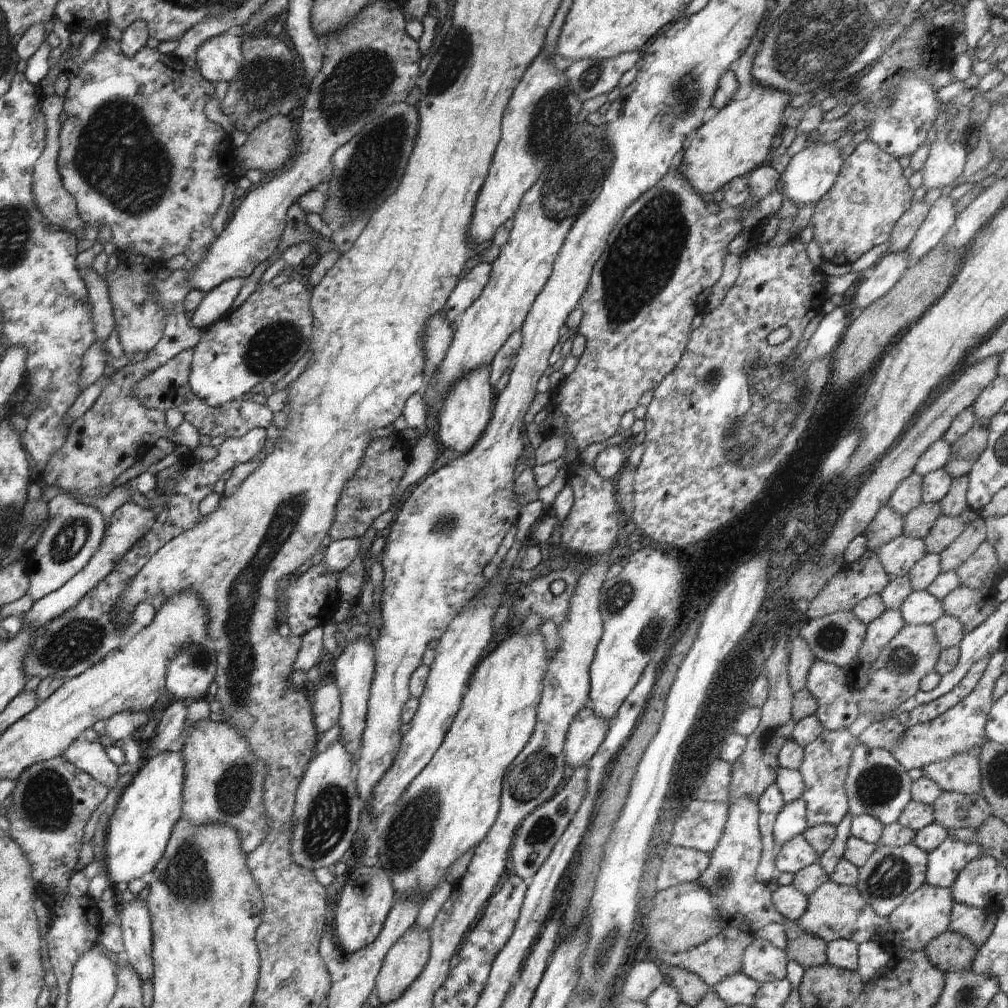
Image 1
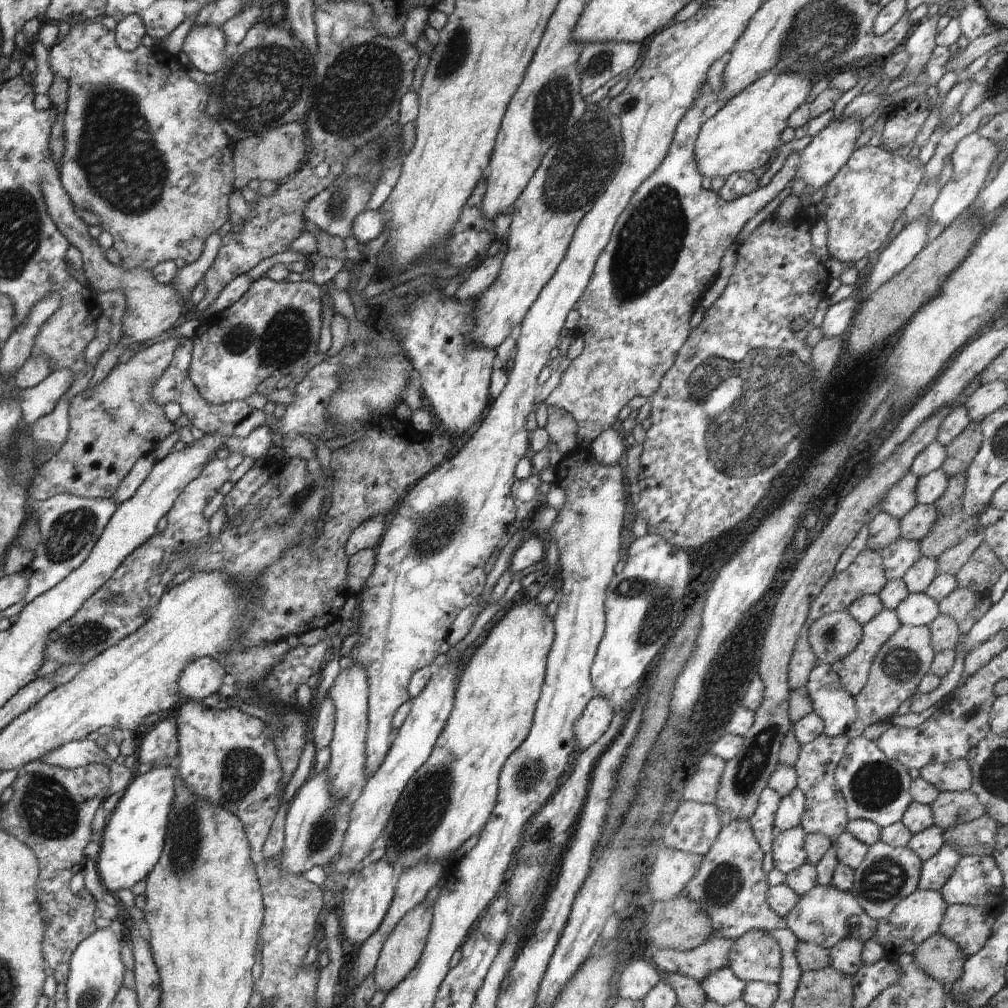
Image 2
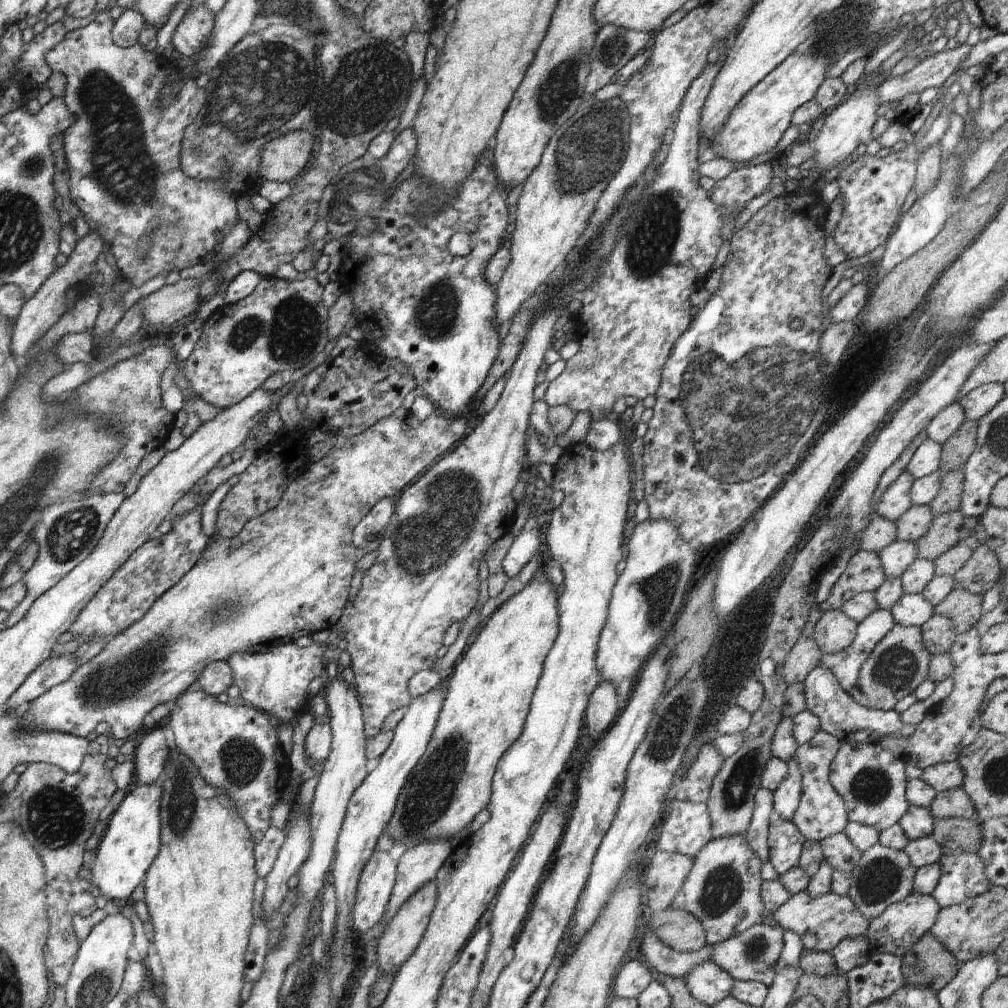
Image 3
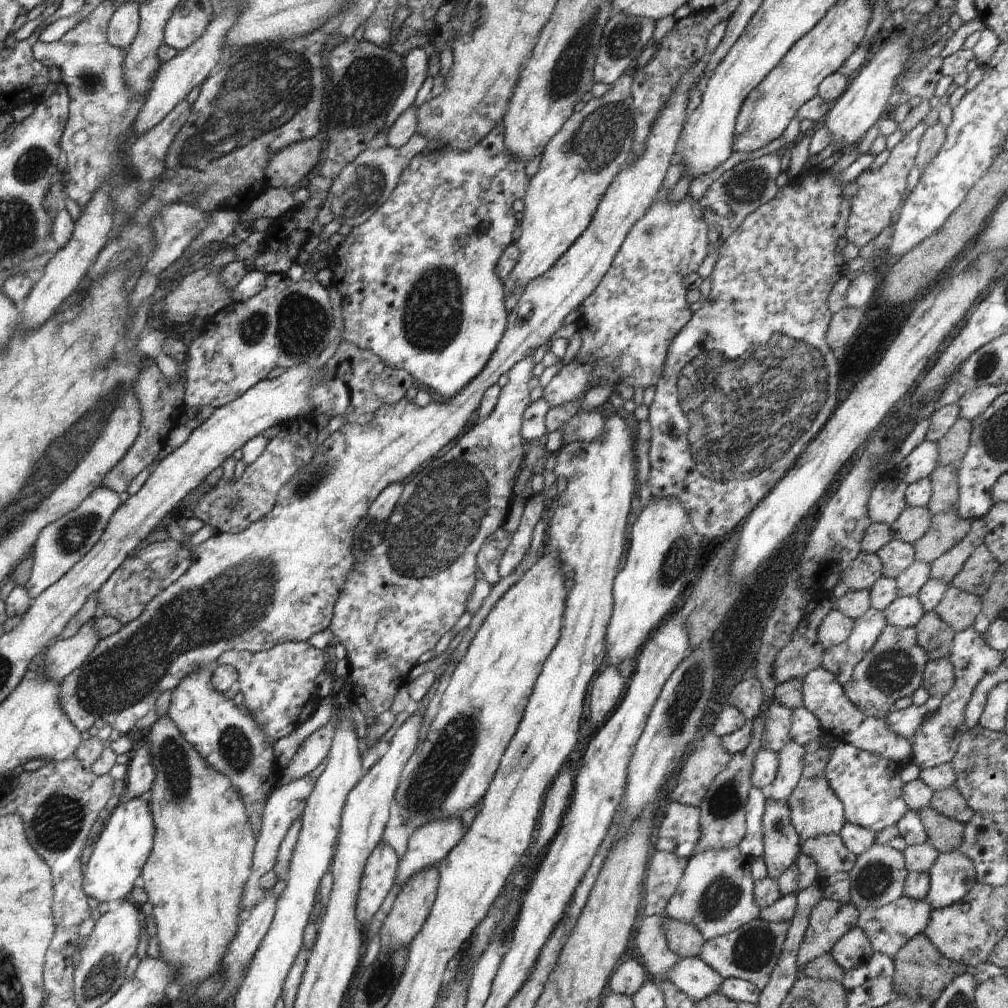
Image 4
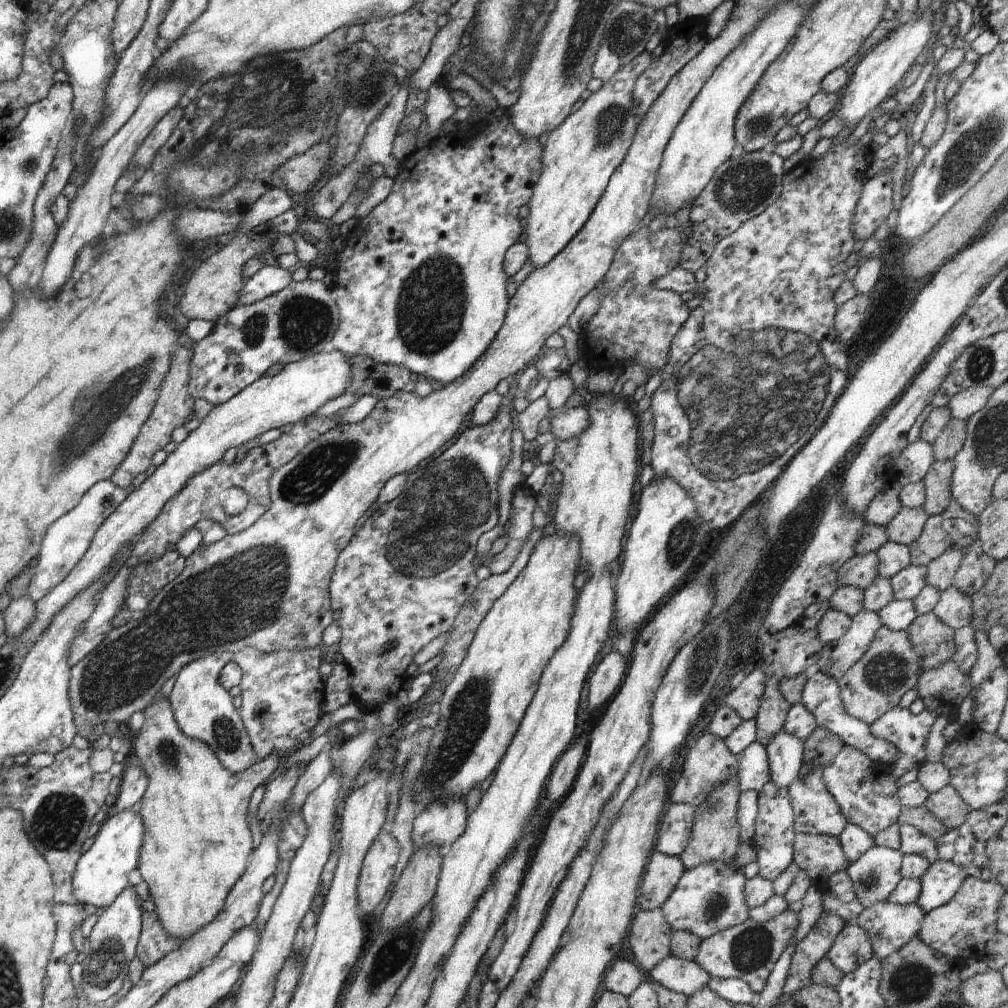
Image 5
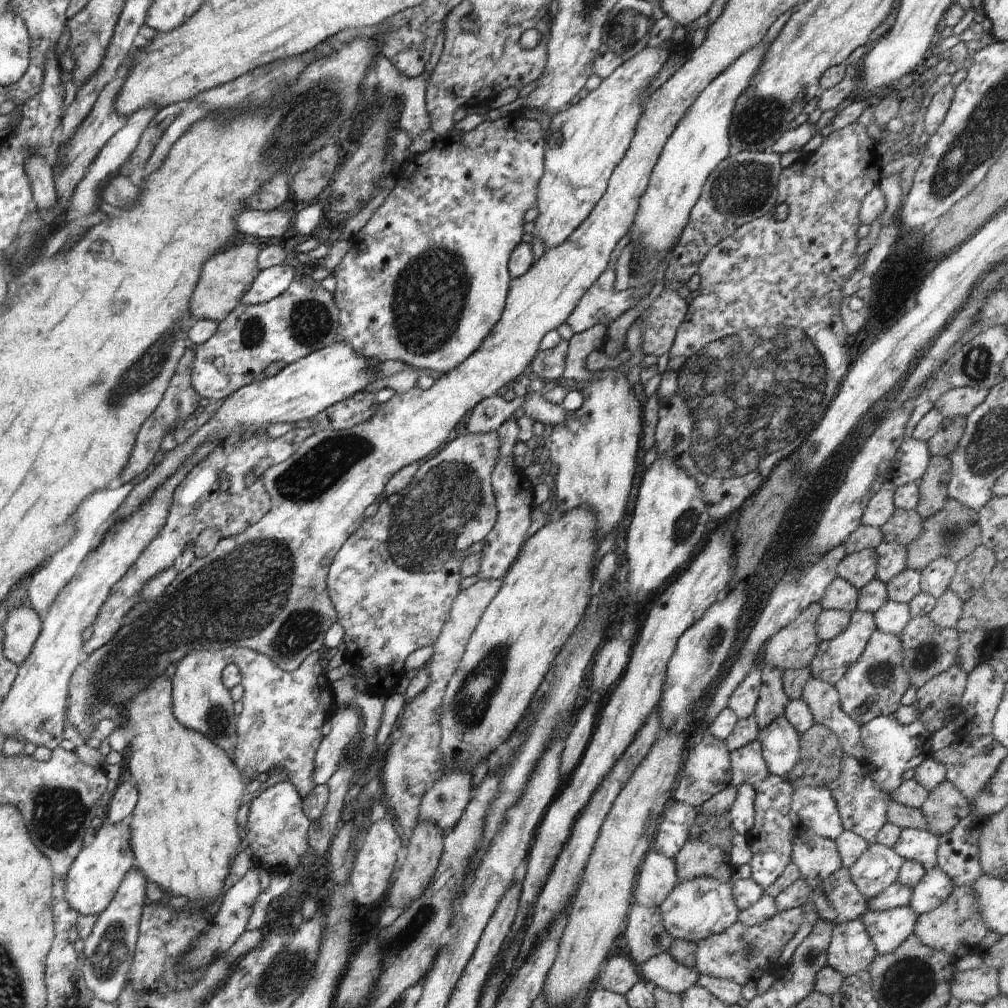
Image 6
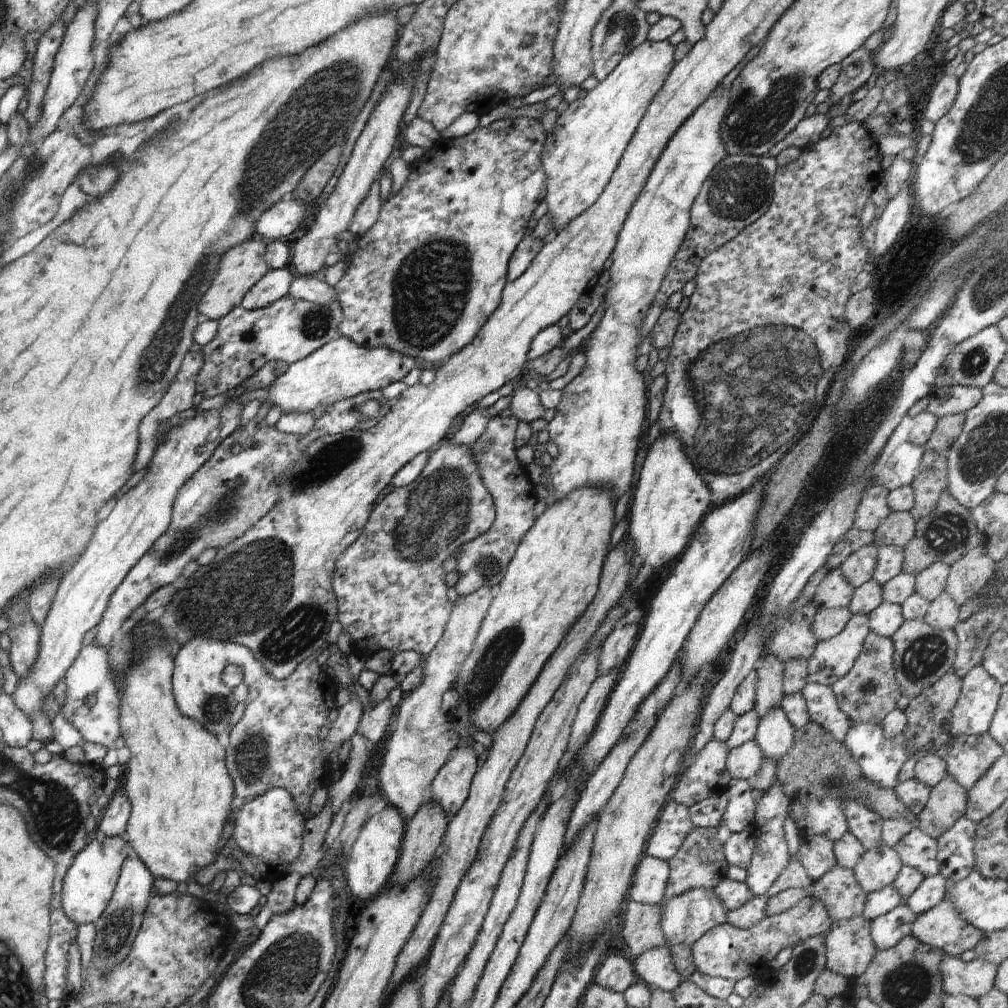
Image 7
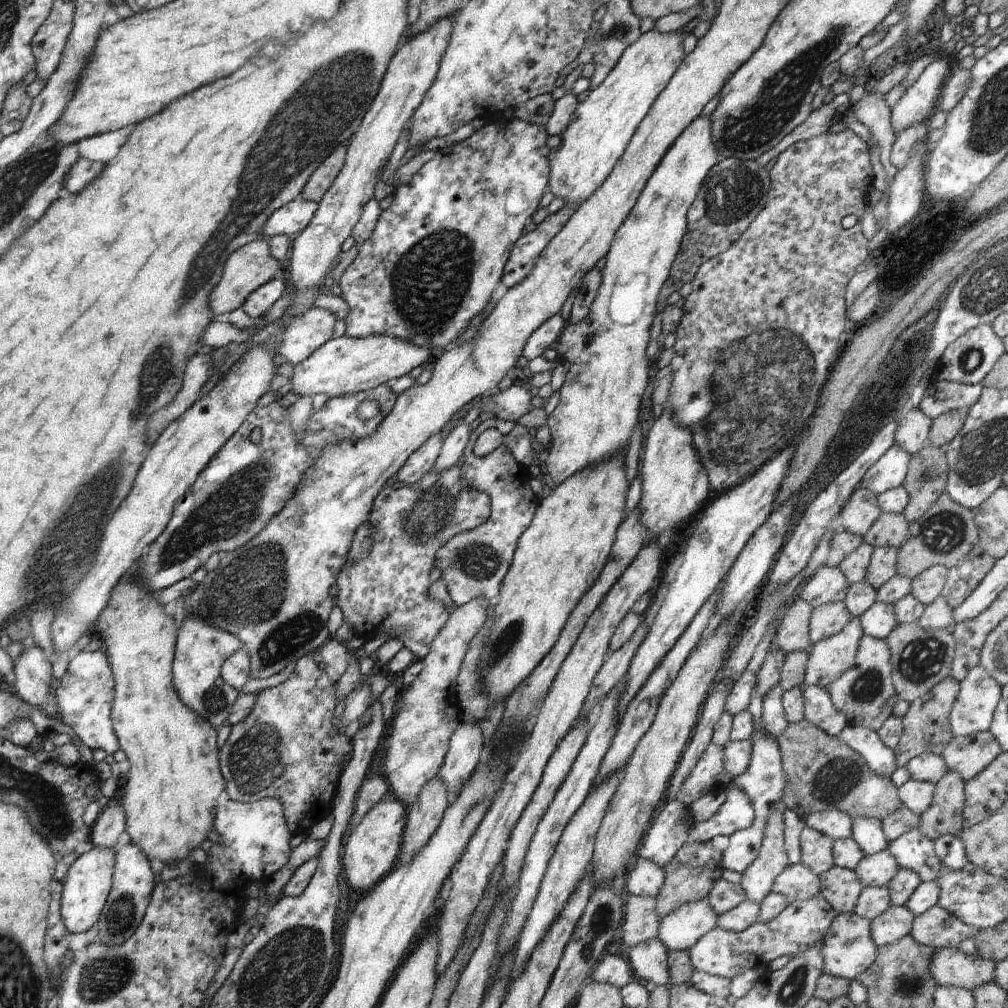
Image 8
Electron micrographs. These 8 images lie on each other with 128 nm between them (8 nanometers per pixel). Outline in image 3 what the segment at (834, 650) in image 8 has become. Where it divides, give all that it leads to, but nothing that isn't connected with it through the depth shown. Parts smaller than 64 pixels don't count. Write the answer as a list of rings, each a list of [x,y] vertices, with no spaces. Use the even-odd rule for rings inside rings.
[[[876,609],[862,622],[857,623],[854,642],[842,652],[824,654],[821,666],[826,667],[838,679],[840,686],[849,693],[858,682],[858,674],[874,647],[892,630],[894,618],[888,609]]]

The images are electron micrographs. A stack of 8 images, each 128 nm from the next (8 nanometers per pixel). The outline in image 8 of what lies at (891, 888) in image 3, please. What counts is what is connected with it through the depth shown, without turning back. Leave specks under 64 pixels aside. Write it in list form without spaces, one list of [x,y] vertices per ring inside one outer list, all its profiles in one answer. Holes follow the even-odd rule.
[[[888,849],[862,858],[855,868],[863,887],[885,887],[901,867]]]

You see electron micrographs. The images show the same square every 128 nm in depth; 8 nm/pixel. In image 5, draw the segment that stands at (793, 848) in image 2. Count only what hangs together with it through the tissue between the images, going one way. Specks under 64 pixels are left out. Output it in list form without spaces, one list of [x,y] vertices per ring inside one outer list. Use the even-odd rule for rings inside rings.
[[[772,780],[762,786],[758,793],[758,816],[755,820],[754,836],[750,845],[756,851],[758,877],[772,882],[793,861],[795,840],[794,817],[789,788],[778,788]]]

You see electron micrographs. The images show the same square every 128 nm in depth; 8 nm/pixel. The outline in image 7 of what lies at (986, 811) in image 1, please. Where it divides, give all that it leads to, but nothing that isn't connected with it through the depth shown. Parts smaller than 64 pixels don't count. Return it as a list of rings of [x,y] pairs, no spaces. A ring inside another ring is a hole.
[[[947,775],[931,788],[927,804],[917,816],[917,829],[938,840],[965,816],[967,805],[967,791],[952,776]]]

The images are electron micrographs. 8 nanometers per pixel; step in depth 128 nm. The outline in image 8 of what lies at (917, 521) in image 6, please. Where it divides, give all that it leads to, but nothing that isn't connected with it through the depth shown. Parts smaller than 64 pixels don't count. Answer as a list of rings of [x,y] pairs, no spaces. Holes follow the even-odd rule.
[[[882,513],[880,518],[867,530],[864,543],[878,547],[900,548],[907,541],[909,522],[903,513]]]

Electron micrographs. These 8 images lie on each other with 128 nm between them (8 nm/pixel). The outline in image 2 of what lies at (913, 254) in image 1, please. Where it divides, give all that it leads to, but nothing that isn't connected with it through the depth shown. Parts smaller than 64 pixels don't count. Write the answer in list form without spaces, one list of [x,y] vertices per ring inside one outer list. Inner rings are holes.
[[[976,131],[966,135],[960,142],[957,142],[956,149],[951,154],[953,173],[948,182],[939,190],[936,200],[929,210],[932,226],[930,226],[928,242],[932,242],[944,228],[950,226],[956,218],[960,217],[962,212],[966,212],[973,204],[974,199],[986,185],[986,175],[996,163],[996,157],[1000,154],[1000,148],[1000,142],[979,136]]]

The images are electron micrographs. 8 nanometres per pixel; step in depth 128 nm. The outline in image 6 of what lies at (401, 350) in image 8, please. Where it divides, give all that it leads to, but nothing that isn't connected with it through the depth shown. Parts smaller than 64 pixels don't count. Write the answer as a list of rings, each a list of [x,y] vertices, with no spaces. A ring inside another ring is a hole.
[[[334,342],[286,366],[272,378],[266,377],[261,382],[254,382],[240,388],[235,394],[227,397],[216,414],[206,424],[200,426],[184,444],[176,446],[166,454],[166,458],[160,458],[157,461],[154,472],[146,480],[134,486],[125,502],[116,510],[108,528],[116,521],[131,518],[131,515],[136,513],[143,503],[152,499],[158,488],[171,478],[189,460],[189,457],[203,446],[203,443],[214,439],[215,435],[229,435],[236,430],[243,434],[249,428],[266,429],[270,424],[275,423],[294,425],[298,421],[310,421],[326,408],[351,398],[375,381],[376,378],[371,374],[375,361],[356,355],[353,348],[345,343]]]

